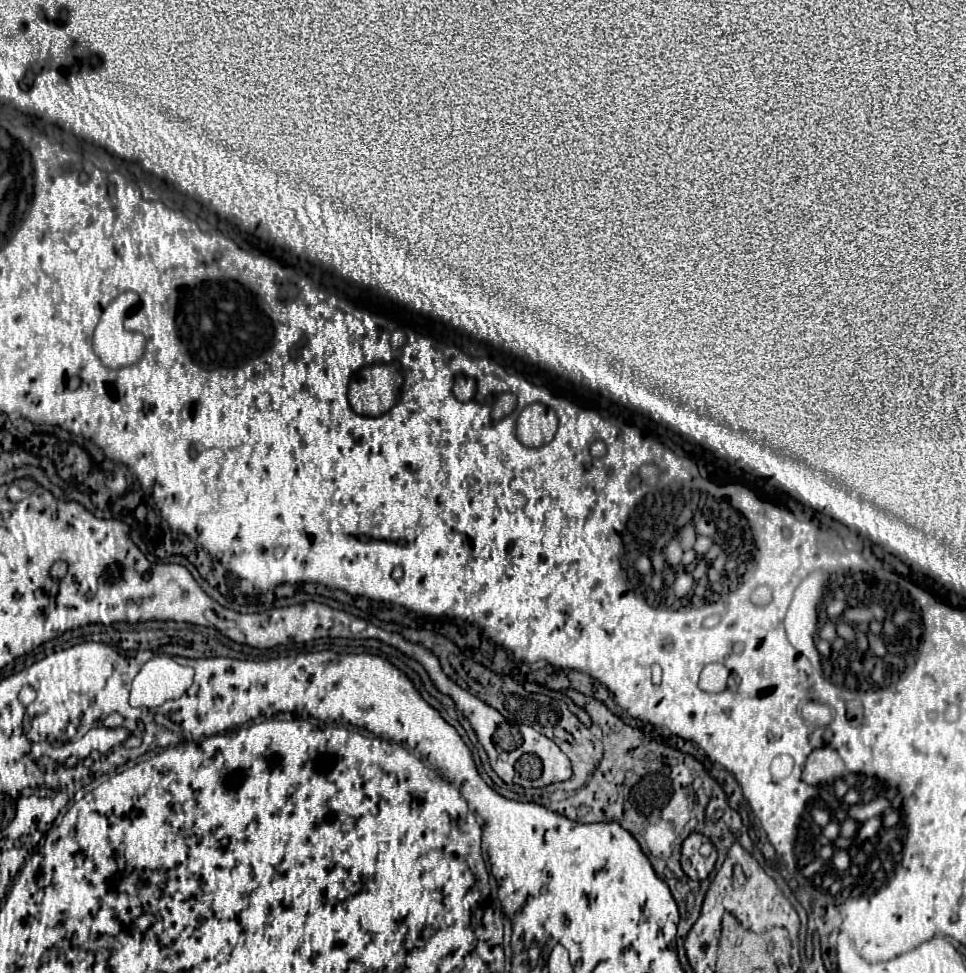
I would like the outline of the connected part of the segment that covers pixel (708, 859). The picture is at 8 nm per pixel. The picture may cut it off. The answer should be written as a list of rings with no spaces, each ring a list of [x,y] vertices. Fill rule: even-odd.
[[[690,834],[682,842],[682,870],[692,880],[704,880],[712,872],[716,862],[716,850],[712,848],[710,854],[704,854],[704,844],[710,844],[710,838],[706,838],[704,834]]]

